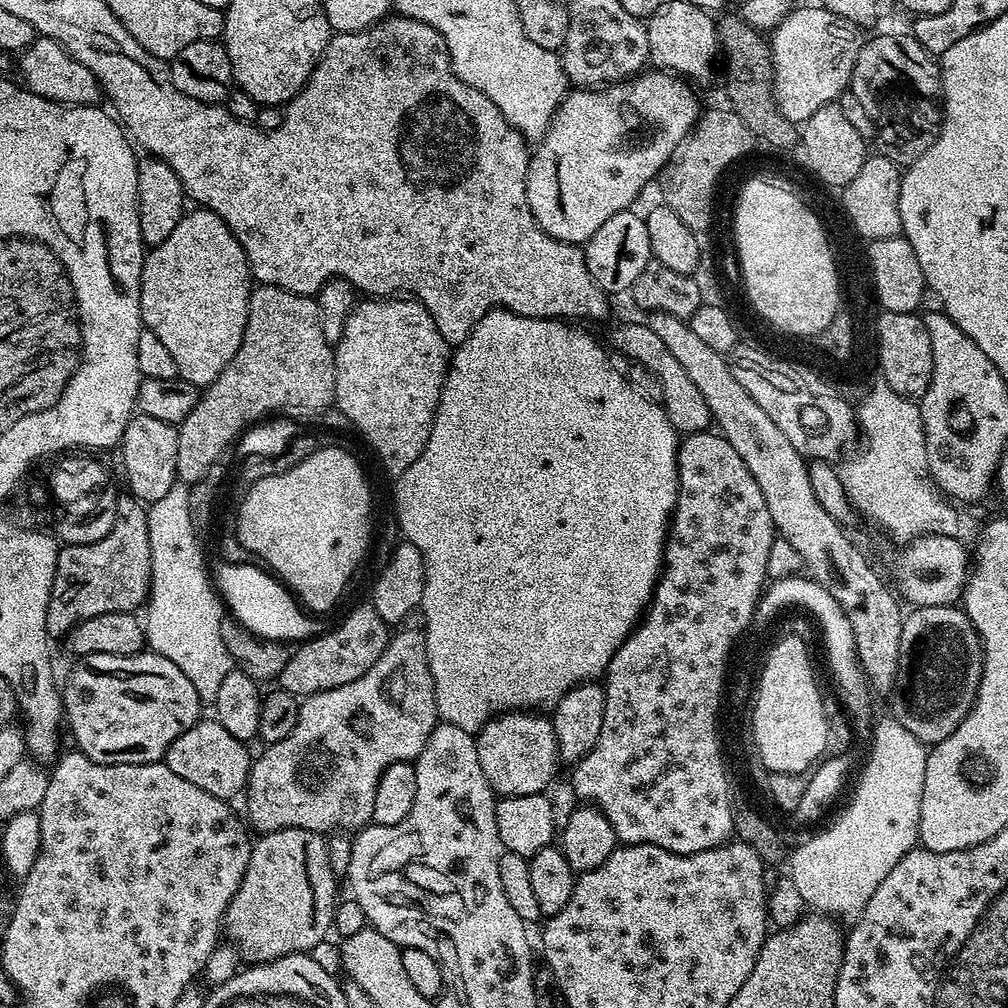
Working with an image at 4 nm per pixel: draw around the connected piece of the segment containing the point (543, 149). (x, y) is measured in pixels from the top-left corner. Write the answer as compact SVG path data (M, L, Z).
M644 70L631 77L627 83L610 84L601 87L599 90L582 88L569 91L565 95L564 101L558 106L546 134L535 145L528 162L528 177L524 180L526 182L526 198L530 202L530 210L534 214L537 224L540 225L540 229L567 244L583 246L594 234L594 230L598 230L598 226L602 226L602 222L614 218L614 214L629 211L638 198L639 192L647 183L655 181L659 177L660 169L667 166L672 155L680 149L681 142L696 127L697 117L702 112L702 105L700 106L699 102L696 101L696 96L692 93L691 87L693 88L693 85L687 79L677 78L671 72Z

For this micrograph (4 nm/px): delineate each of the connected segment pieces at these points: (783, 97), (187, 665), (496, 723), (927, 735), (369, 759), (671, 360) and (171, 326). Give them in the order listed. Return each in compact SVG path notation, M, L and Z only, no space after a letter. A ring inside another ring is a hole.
M822 6L793 7L770 32L772 91L782 114L794 125L803 125L822 106L839 101L852 83L854 62L862 43L862 29L846 18L838 18Z
M179 482L174 483L170 486L170 490L166 490L166 494L162 494L162 498L158 498L153 504L147 505L148 529L150 530L150 558L152 559L152 586L146 601L148 617L145 615L142 623L144 626L147 647L151 649L151 651L157 652L162 658L170 658L170 662L174 662L174 666L178 666L178 670L182 670L182 674L186 674L186 678L190 678L190 683L194 685L194 690L198 690L201 701L215 702L218 698L218 690L222 687L222 681L226 678L226 674L232 672L234 665L230 658L230 654L226 650L226 642L222 642L222 626L220 623L225 620L226 612L222 607L222 601L210 575L210 564L207 564L207 562L204 561L204 552L200 549L201 537L194 530L194 522L190 522L190 494L188 493L188 490L189 485Z
M517 710L496 717L475 733L478 762L497 797L538 794L556 776L558 753L551 719L532 710Z
M943 604L942 606L913 607L904 617L902 642L898 646L898 674L890 693L892 699L891 715L910 734L914 734L925 746L931 746L950 738L958 730L958 722L971 712L976 701L978 686L982 678L984 648L980 636L974 630L970 618L963 607Z
M419 627L408 628L405 632L400 632L391 637L382 650L382 658L362 674L362 678L354 678L354 682L346 682L346 686L338 686L334 690L322 690L313 696L303 697L299 701L298 722L294 722L294 730L282 742L269 744L263 750L261 756L257 755L252 761L252 770L248 774L248 786L246 797L248 796L248 816L246 820L253 829L257 828L257 833L263 834L282 830L283 828L301 828L321 834L336 834L341 830L359 830L372 819L374 810L374 790L378 788L378 778L388 769L391 764L403 764L415 761L420 752L426 746L430 734L436 729L438 717L436 714L436 695L434 694L434 678L430 674L430 662L426 658L426 642L423 631Z
M647 323L620 324L612 332L612 344L624 356L629 356L629 361L646 366L658 378L664 395L662 407L670 422L676 427L677 433L703 432L713 423L710 410L698 391L698 386L686 378L686 370L675 360L674 354L666 350L666 345L660 341L658 334L648 328Z
M203 206L197 207L195 210L197 212L185 211L178 226L174 226L174 231L170 233L170 238L166 238L166 242L162 242L145 255L142 266L142 286L140 287L140 313L144 328L153 332L166 346L166 351L173 356L175 364L178 365L179 379L190 382L198 390L203 390L216 381L218 374L222 374L222 370L226 370L226 366L230 366L234 354L238 354L238 346L242 346L242 334L246 334L246 318L248 317L254 281L252 272L248 269L246 254L242 250L238 238L234 238L234 234L226 226L226 222L222 222L222 218L218 218L218 214L208 211Z

